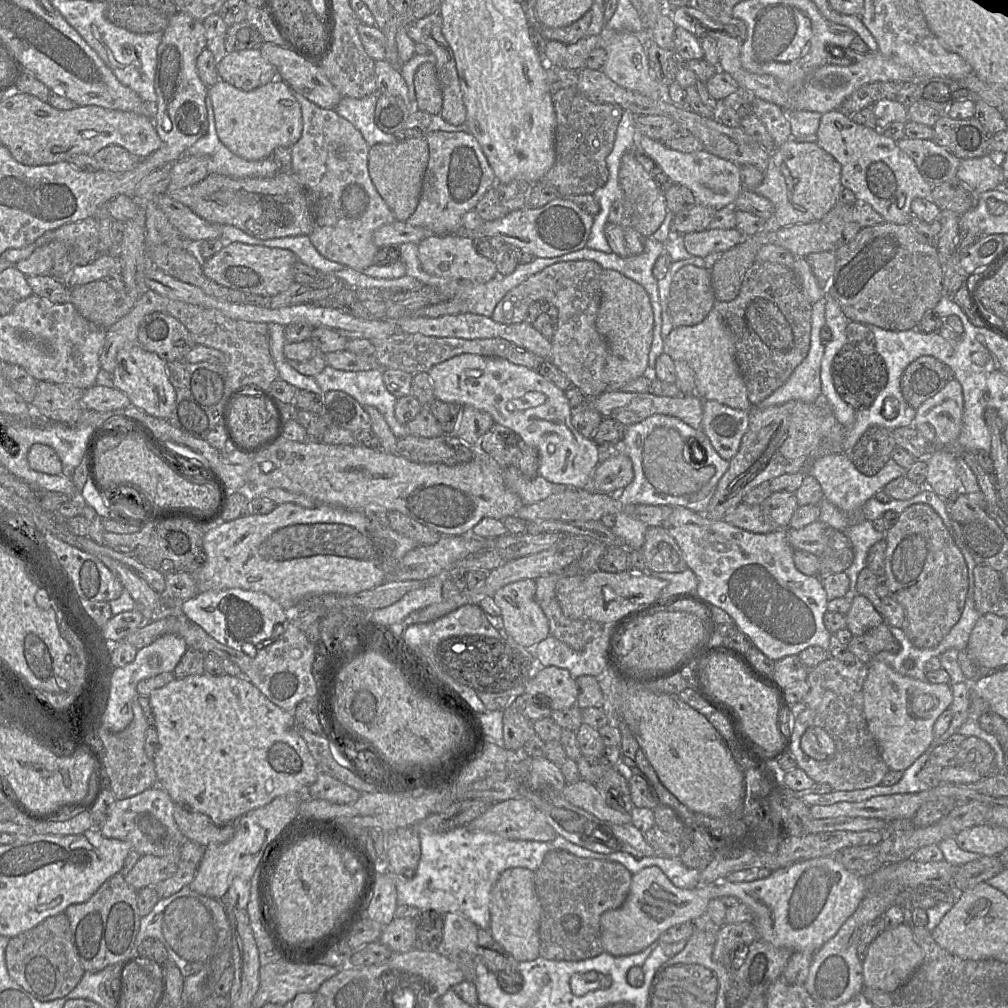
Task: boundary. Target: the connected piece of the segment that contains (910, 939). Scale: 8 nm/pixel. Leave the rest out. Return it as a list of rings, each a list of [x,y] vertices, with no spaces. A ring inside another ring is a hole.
[[[902,923],[885,929],[869,945],[862,963],[863,984],[884,992],[892,992],[908,981],[923,962],[923,951],[915,942],[910,924]]]

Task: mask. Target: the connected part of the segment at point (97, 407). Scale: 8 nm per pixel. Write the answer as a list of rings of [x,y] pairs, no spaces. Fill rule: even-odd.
[[[94,385],[84,391],[80,400],[83,411],[109,412],[126,408],[131,402],[126,394],[114,388]]]

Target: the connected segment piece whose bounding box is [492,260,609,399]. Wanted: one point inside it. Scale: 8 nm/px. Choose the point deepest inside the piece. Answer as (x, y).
(579, 351)

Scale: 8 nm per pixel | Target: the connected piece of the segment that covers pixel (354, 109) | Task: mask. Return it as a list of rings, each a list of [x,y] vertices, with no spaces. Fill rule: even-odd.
[[[378,93],[363,98],[342,97],[334,108],[335,112],[348,120],[363,136],[367,145],[390,144],[395,142],[392,134],[383,132],[375,123],[374,115]]]

